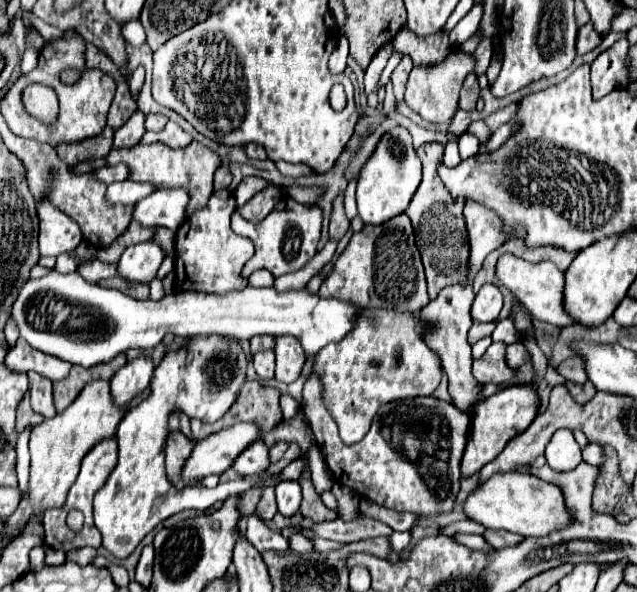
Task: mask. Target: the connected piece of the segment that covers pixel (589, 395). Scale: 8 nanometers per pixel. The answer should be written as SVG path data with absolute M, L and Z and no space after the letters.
M567 381L565 385L567 385L571 397L573 397L577 403L587 403L587 401L591 401L591 399L595 397L595 393L597 393L597 389L595 389L595 385L593 385L591 381L587 381L587 383L583 383L583 385L575 385L575 383Z

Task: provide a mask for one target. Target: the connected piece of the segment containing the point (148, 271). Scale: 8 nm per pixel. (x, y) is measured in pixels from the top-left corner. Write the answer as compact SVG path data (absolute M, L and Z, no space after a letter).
M143 241L131 245L123 251L117 263L117 275L127 279L129 283L151 283L159 271L163 261L163 251L153 241Z

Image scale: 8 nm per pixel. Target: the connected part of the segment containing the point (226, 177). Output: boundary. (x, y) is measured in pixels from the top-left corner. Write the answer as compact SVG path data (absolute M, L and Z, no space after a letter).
M219 167L217 171L215 171L215 181L213 181L213 189L215 191L219 191L219 189L227 189L229 187L229 183L231 183L231 173L229 173L229 169L227 167Z

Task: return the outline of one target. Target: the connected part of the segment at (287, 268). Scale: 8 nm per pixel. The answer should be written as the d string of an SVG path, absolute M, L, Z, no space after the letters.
M281 197L273 211L263 221L247 221L239 213L233 213L231 227L235 233L249 237L255 245L255 255L243 267L241 277L247 279L257 269L269 269L275 277L303 269L317 253L317 241L321 235L323 209L317 203L295 203L293 197Z

